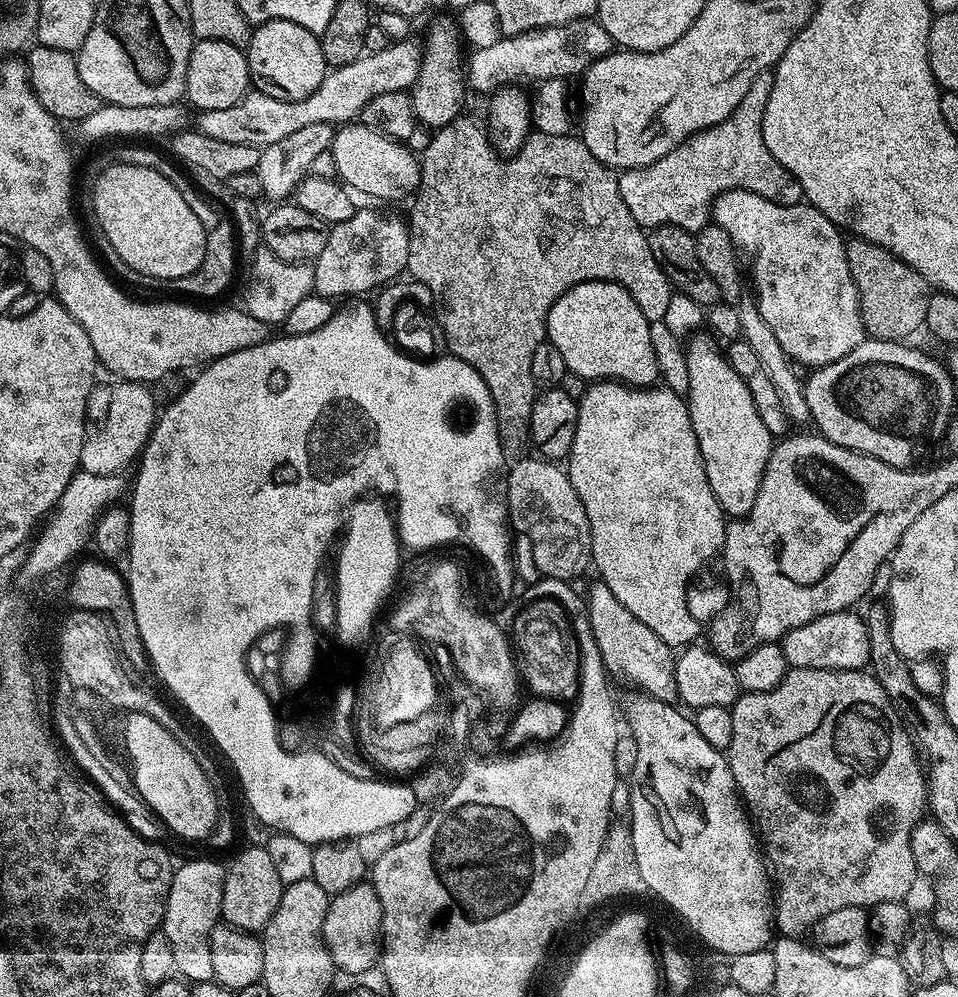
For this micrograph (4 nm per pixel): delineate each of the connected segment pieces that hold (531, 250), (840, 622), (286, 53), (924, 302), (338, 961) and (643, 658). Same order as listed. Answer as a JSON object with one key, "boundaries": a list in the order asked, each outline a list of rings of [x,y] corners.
{"boundaries":[[[[457,118],[454,122],[435,129],[432,132],[430,146],[426,146],[426,150],[422,153],[420,186],[416,189],[414,199],[411,201],[411,204],[413,203],[412,220],[410,216],[408,229],[410,250],[406,272],[411,279],[422,282],[430,290],[434,301],[434,316],[445,330],[447,351],[462,362],[474,366],[482,382],[486,382],[486,390],[490,390],[490,398],[494,402],[498,438],[505,457],[519,458],[523,457],[530,448],[530,414],[534,410],[534,402],[538,395],[538,385],[533,369],[534,350],[538,350],[538,346],[545,343],[548,335],[548,315],[554,302],[558,302],[558,298],[562,298],[566,290],[584,284],[588,280],[610,280],[614,284],[621,284],[632,295],[634,302],[638,302],[647,320],[660,322],[663,321],[669,307],[674,289],[670,278],[664,273],[662,266],[650,250],[648,232],[641,228],[638,222],[634,222],[634,214],[630,214],[630,210],[626,210],[626,202],[622,202],[622,190],[617,173],[607,168],[602,162],[598,162],[598,158],[590,154],[583,140],[572,134],[559,136],[532,130],[529,131],[524,144],[518,151],[505,158],[492,147],[487,131],[484,133],[474,121],[464,119]]],[[[845,610],[826,614],[798,626],[784,635],[782,647],[786,662],[794,668],[817,668],[818,670],[860,670],[868,664],[870,642],[868,625],[863,619],[855,616],[855,611]]],[[[271,20],[255,25],[246,55],[251,87],[262,94],[270,94],[270,98],[306,98],[322,86],[322,78],[330,70],[326,58],[322,58],[319,35],[306,30],[306,26],[298,26],[298,22]]],[[[852,238],[845,243],[846,262],[850,262],[850,274],[860,295],[860,313],[864,319],[865,333],[874,340],[907,341],[916,331],[924,328],[926,306],[930,306],[932,292],[918,274],[902,258],[888,248],[869,240]]],[[[361,882],[350,886],[350,890],[342,890],[337,896],[331,897],[326,910],[326,922],[324,923],[324,941],[330,950],[333,969],[349,972],[349,977],[355,978],[364,970],[377,967],[382,951],[382,902],[378,900],[378,894],[372,888],[371,883]]],[[[593,582],[586,591],[586,603],[590,626],[594,630],[594,642],[598,642],[598,650],[604,659],[604,668],[609,677],[620,680],[629,680],[634,687],[645,696],[651,696],[653,700],[666,700],[669,702],[677,699],[676,679],[676,656],[674,650],[650,626],[638,622],[614,593],[610,586],[599,582]]]]}

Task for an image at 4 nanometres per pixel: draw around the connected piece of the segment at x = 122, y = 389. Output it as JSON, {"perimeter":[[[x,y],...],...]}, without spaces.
{"perimeter":[[[119,381],[111,390],[102,428],[87,431],[84,436],[80,468],[89,476],[116,476],[137,461],[153,430],[158,415],[156,402],[141,381]]]}

